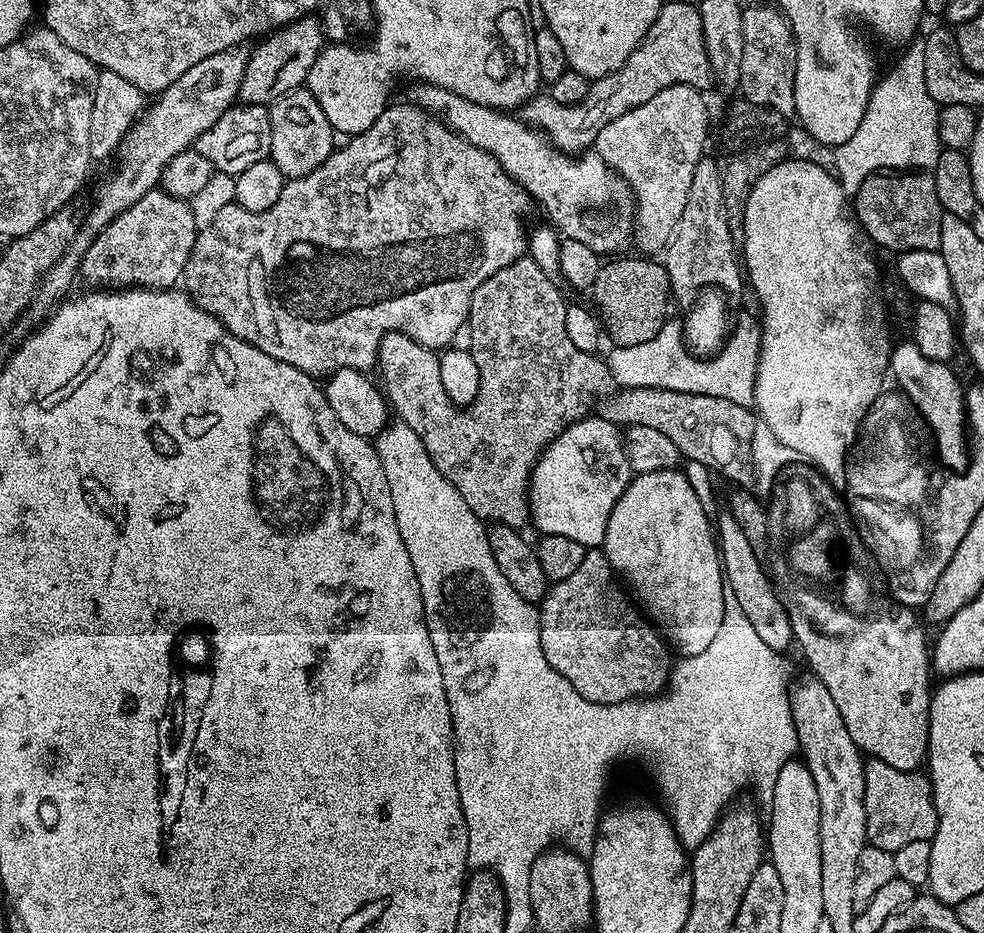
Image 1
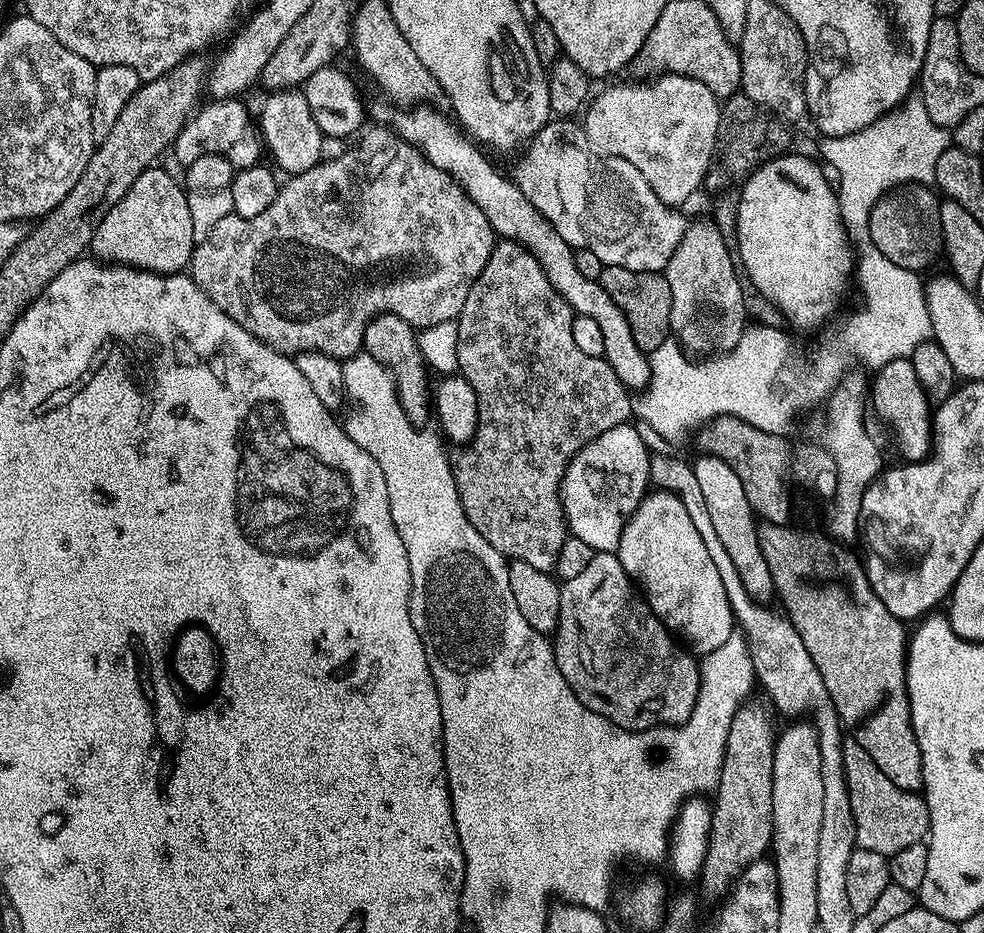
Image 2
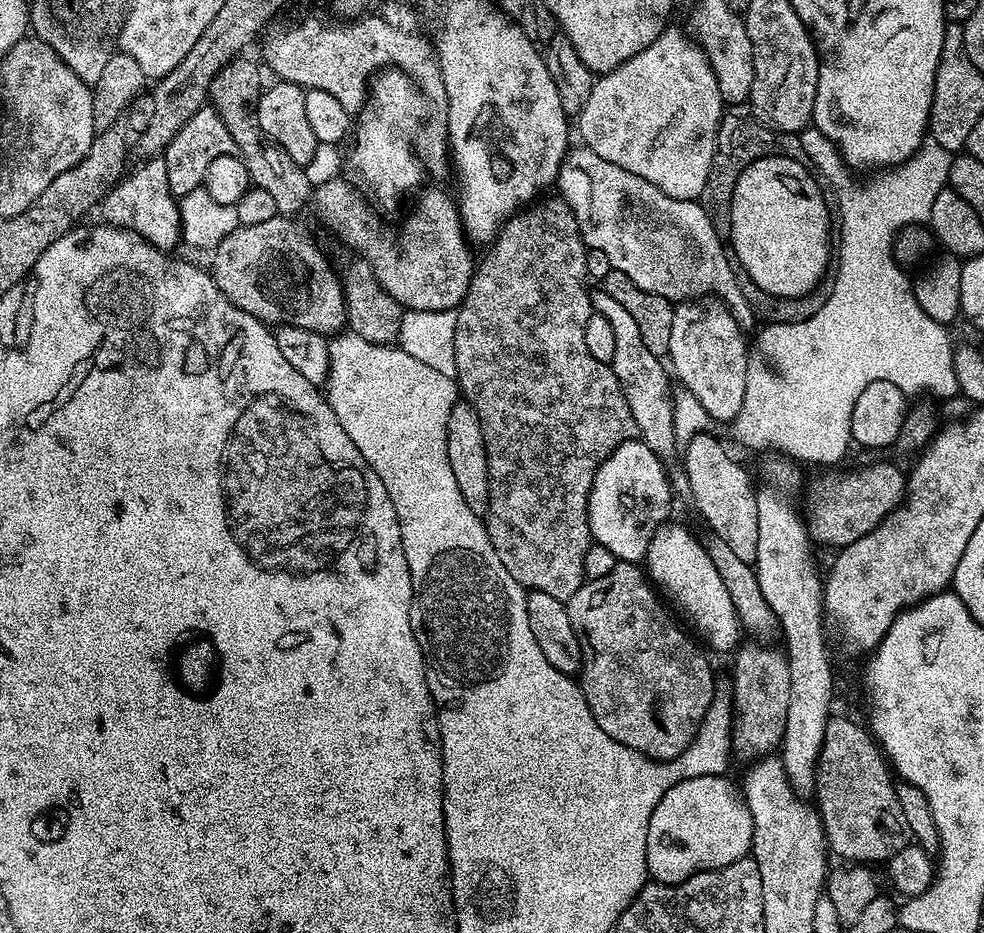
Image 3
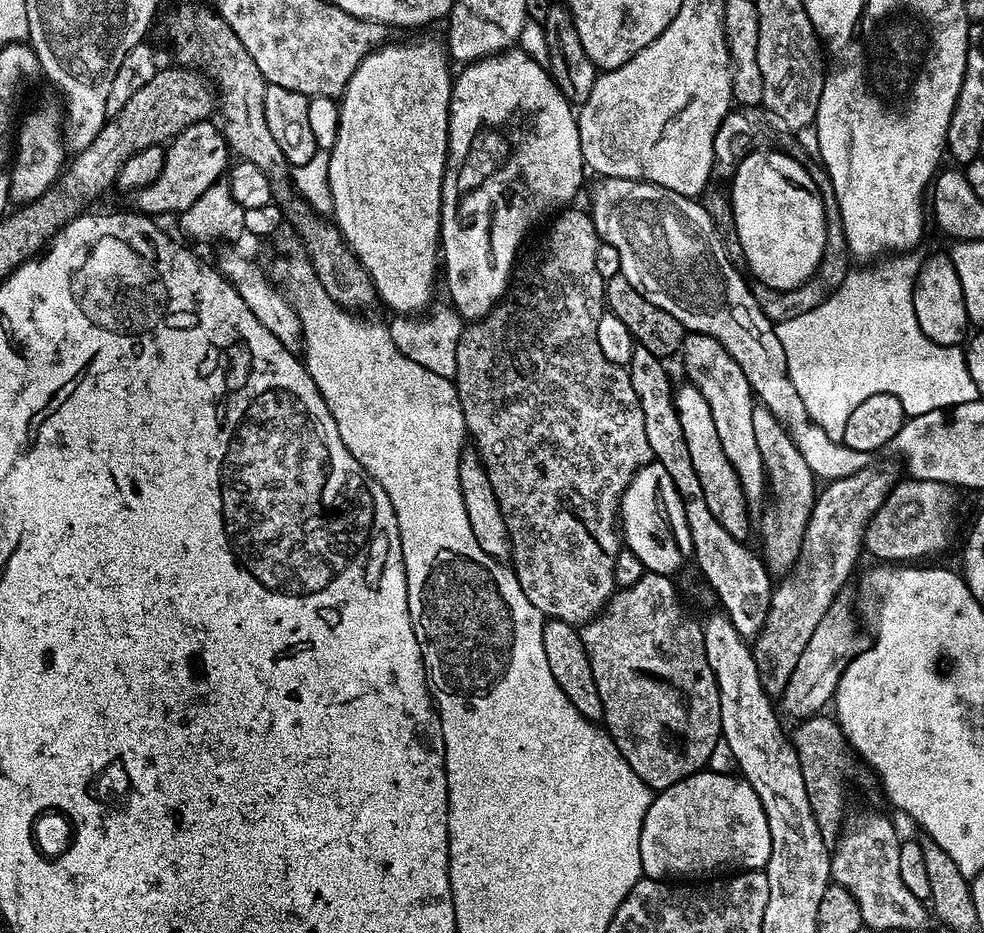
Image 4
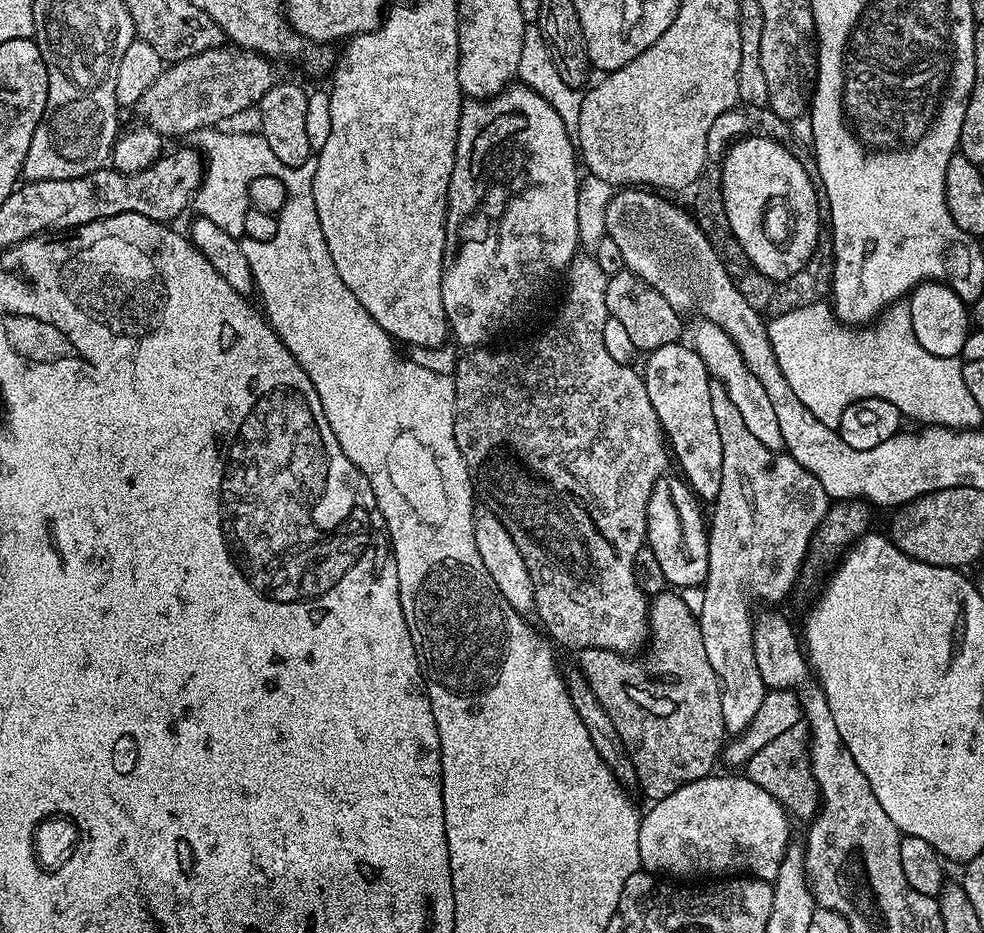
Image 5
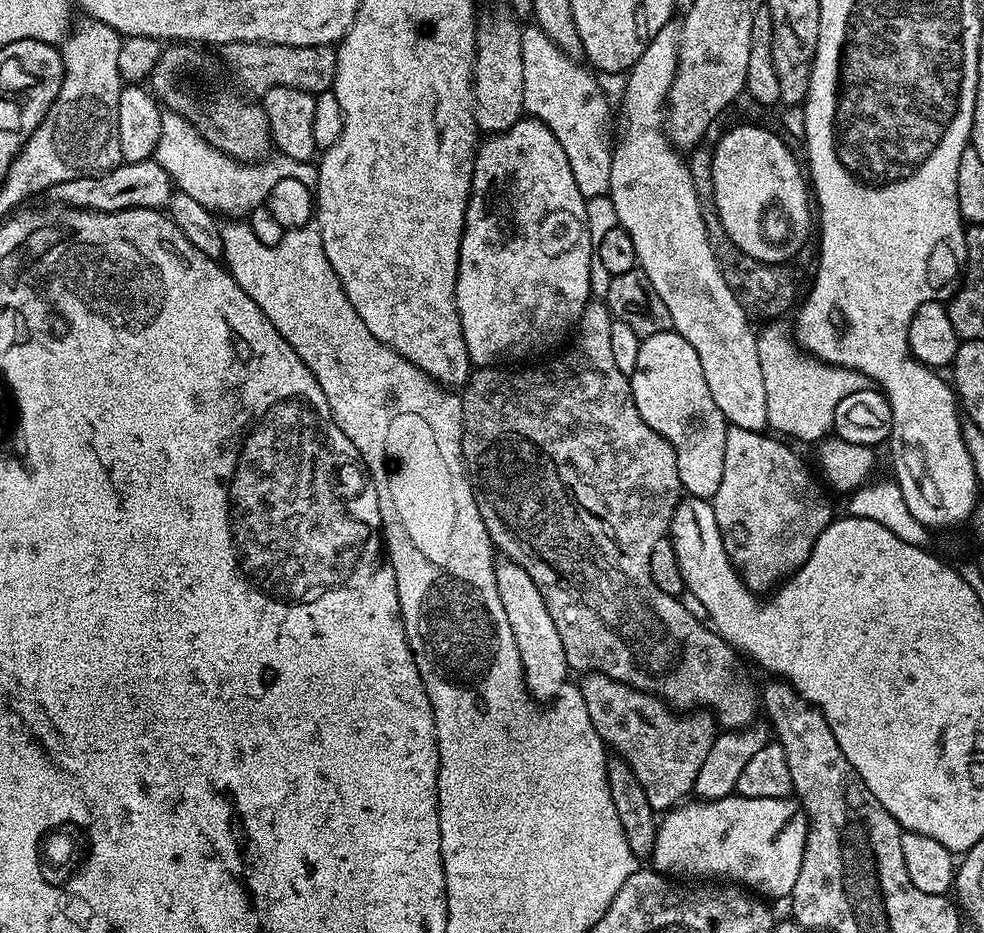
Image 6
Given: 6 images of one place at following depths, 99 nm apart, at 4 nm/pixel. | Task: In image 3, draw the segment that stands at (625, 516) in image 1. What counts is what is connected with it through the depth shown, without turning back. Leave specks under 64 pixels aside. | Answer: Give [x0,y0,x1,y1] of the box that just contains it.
[646,524,742,653]

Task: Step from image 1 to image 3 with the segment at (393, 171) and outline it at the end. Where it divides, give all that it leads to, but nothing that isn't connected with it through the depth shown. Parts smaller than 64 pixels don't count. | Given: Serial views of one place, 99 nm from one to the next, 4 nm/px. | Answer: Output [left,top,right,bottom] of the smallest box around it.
[210,178,474,334]

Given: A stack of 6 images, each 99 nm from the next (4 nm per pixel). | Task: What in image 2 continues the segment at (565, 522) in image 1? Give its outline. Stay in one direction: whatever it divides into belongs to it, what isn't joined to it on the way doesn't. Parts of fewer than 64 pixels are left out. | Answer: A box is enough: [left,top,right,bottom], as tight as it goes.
[560,423,650,552]

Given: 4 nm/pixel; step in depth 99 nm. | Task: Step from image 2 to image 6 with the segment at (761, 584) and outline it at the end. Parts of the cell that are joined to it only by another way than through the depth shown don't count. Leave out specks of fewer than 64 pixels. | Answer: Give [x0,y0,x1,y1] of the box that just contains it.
[630,330,730,501]

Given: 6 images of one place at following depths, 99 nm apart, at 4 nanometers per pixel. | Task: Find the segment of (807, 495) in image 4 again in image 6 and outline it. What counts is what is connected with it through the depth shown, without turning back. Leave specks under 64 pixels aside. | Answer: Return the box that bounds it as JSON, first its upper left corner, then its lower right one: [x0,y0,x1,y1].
[606,22,768,432]

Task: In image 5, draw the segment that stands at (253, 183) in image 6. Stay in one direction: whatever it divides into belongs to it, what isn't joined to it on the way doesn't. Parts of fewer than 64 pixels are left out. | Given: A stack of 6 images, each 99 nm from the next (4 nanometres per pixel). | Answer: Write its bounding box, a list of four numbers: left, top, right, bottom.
[191,127,282,238]

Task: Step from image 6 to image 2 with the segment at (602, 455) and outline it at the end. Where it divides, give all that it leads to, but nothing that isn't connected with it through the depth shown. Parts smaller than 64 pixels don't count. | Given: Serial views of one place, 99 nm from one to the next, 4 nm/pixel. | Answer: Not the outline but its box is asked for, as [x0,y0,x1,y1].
[452,239,634,573]

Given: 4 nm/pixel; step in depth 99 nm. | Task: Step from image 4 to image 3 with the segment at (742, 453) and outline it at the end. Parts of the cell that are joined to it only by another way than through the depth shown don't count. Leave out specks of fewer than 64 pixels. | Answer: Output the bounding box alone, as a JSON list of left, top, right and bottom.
[667,298,750,421]

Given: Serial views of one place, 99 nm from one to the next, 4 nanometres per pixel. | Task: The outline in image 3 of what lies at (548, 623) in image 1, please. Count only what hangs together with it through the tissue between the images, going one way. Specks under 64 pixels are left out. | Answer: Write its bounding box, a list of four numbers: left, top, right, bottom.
[566,562,718,761]

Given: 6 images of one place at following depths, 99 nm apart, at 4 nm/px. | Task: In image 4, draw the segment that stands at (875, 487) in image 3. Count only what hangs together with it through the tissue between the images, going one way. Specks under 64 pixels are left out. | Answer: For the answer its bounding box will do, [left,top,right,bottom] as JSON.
[863,478,955,562]

